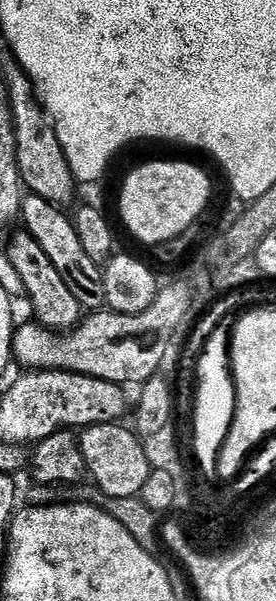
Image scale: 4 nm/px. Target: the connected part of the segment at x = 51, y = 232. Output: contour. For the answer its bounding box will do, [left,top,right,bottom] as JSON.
[21,194,107,310]

